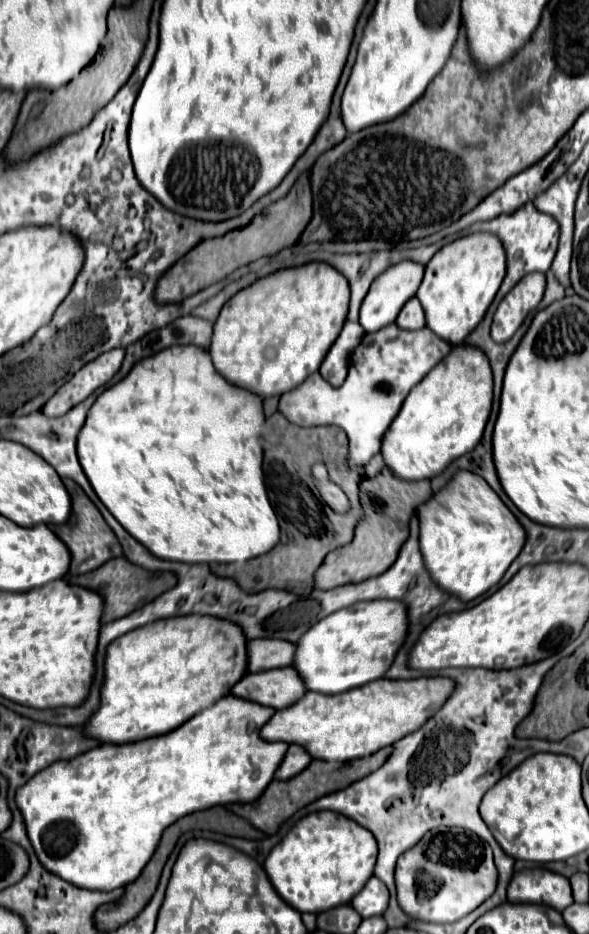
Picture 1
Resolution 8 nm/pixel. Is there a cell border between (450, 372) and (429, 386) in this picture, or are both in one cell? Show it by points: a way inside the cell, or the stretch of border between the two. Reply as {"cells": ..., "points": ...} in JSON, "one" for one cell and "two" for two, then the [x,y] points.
{"cells":"one","points":[[445,389]]}

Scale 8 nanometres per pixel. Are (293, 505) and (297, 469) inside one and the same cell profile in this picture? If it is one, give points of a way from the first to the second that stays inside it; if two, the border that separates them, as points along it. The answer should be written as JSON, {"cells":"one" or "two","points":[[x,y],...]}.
{"cells":"one","points":[[293,487]]}

